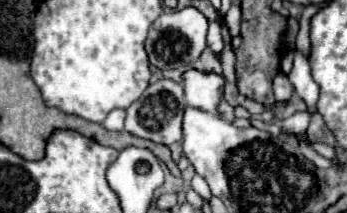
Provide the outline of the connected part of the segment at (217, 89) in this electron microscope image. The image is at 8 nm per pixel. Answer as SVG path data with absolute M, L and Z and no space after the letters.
M189 70L183 74L183 88L187 106L199 108L203 112L217 112L219 102L223 100L225 80L213 72Z

